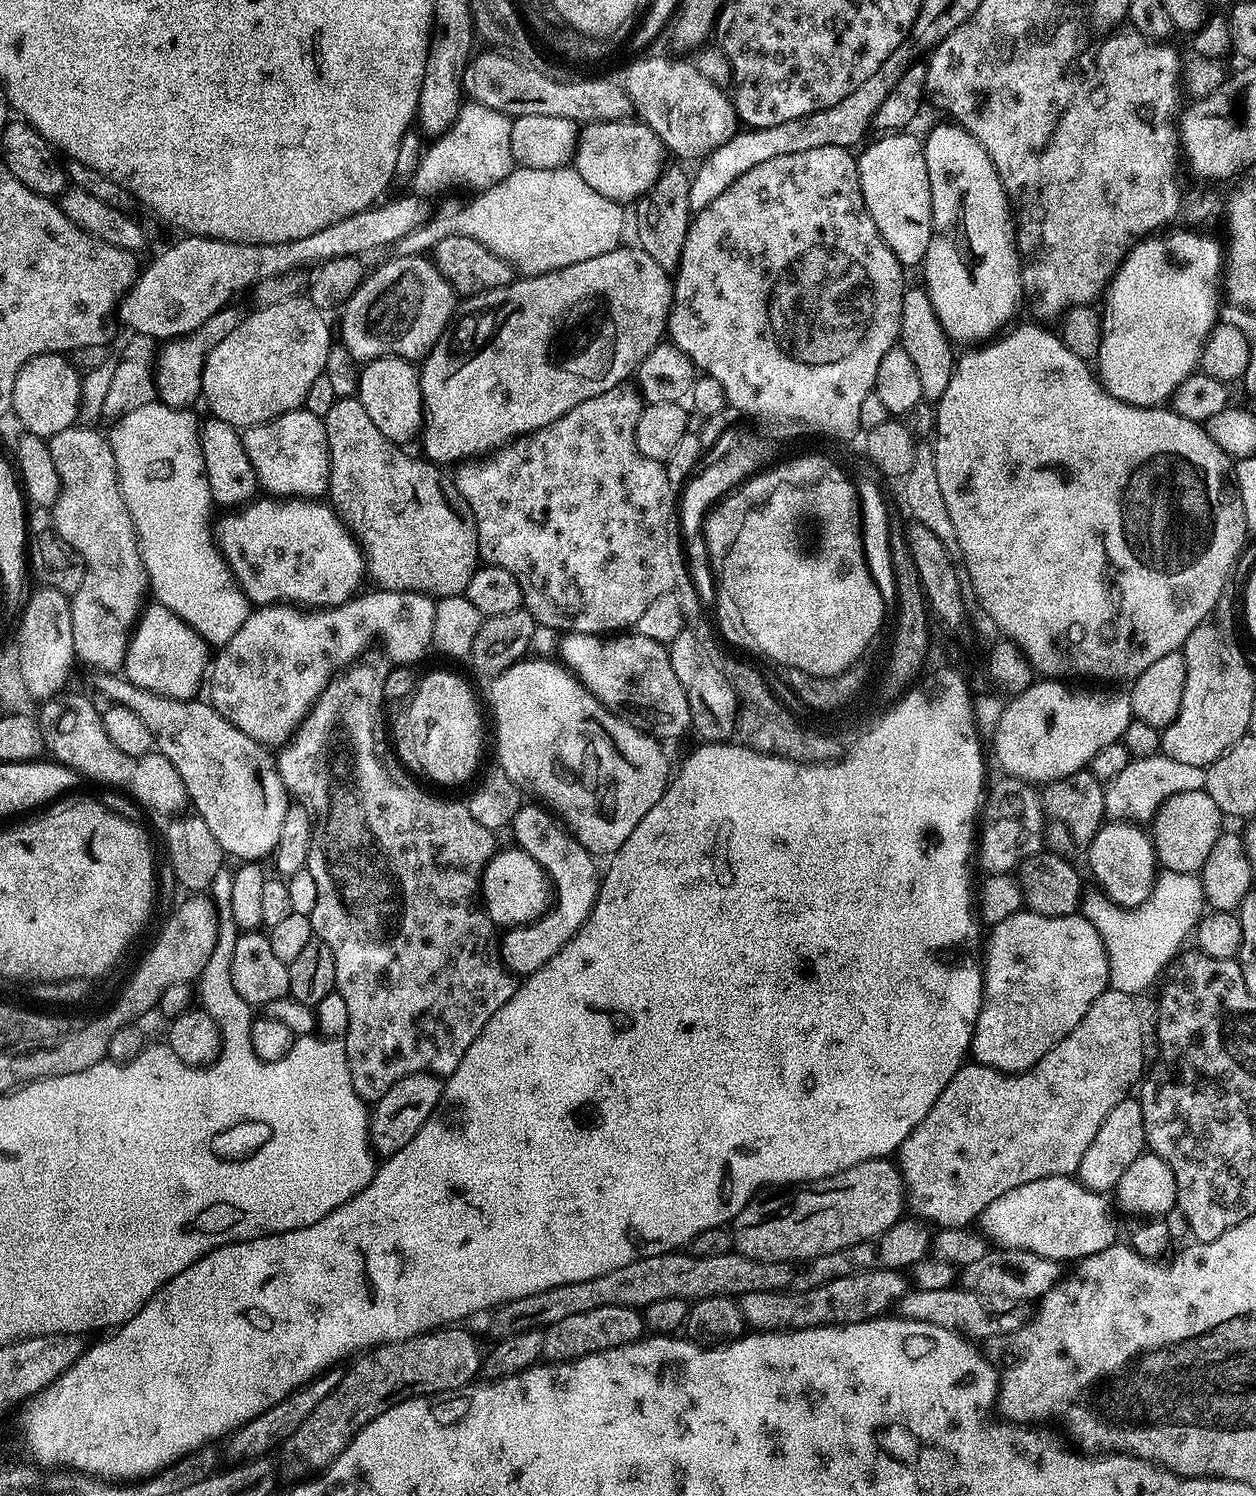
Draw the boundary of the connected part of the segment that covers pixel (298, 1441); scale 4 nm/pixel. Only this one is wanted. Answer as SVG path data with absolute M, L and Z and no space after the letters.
M445 1326L421 1332L409 1340L381 1344L363 1353L355 1361L357 1364L341 1375L338 1386L306 1414L298 1430L284 1441L285 1474L323 1472L369 1422L401 1400L429 1394L452 1394L475 1381L482 1368L482 1354L476 1350L477 1339L468 1332L464 1326Z

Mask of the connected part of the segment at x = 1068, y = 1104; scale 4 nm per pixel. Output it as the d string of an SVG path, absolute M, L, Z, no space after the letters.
M1109 987L1108 991L1103 992L1098 998L1094 998L1094 1002L1090 1006L1090 1010L1086 1010L1082 1022L1078 1022L1078 1026L1074 1026L1074 1030L1070 1030L1070 1034L1066 1034L1066 1038L1062 1038L1062 1042L1058 1042L1058 1046L1054 1046L1046 1054L1042 1054L1042 1058L1033 1068L1028 1068L1024 1072L1009 1074L999 1072L997 1068L991 1068L985 1064L975 1062L961 1064L954 1074L954 1078L950 1078L950 1082L946 1082L942 1094L938 1094L934 1106L930 1106L930 1110L922 1118L922 1122L918 1122L918 1126L914 1126L912 1133L900 1143L898 1169L901 1179L904 1180L907 1211L917 1221L927 1222L929 1225L936 1224L932 1226L937 1229L963 1228L971 1225L980 1213L984 1212L986 1206L990 1202L994 1202L994 1198L998 1198L1018 1186L1026 1186L1026 1182L1034 1182L1038 1178L1050 1178L1051 1176L1072 1176L1076 1167L1082 1162L1082 1154L1086 1154L1086 1146L1090 1146L1090 1142L1094 1142L1094 1134L1098 1134L1098 1126L1102 1126L1102 1122L1106 1122L1110 1110L1114 1110L1114 1106L1118 1106L1118 1102L1122 1102L1131 1093L1128 1091L1135 1086L1136 1079L1144 1072L1144 1024L1140 1021L1140 1012L1136 1009L1136 1002L1126 993Z

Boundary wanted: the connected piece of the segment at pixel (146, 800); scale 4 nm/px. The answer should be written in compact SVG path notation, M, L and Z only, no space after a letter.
M87 695L70 697L68 705L57 714L56 729L50 732L50 752L57 756L53 757L61 765L71 768L77 777L84 779L85 776L96 784L109 784L109 789L123 790L141 809L149 808L152 812L161 812L164 818L172 818L183 813L187 805L189 807L188 787L170 758L159 750L141 756L122 754L122 750L110 742L103 715L92 709L92 701Z

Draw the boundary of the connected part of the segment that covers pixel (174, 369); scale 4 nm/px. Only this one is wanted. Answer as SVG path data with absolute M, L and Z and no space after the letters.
M225 306L214 313L205 324L198 325L192 332L187 333L186 340L188 340L189 348L184 344L178 344L182 342L172 338L163 341L155 353L152 366L155 399L171 408L191 409L192 403L195 400L199 401L202 396L202 370L206 366L206 358L210 350L214 350L214 346L222 342L222 338L226 338L230 330L237 328L241 319L241 313L236 313L232 306Z

